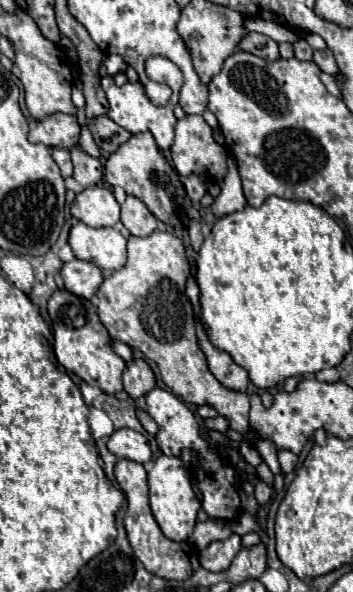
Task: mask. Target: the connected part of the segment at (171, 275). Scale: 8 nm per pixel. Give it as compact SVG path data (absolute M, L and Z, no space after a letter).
M156 230L146 238L130 236L128 262L124 268L104 280L98 290L98 316L108 328L110 338L140 350L158 366L162 382L188 404L210 404L220 414L230 418L230 428L236 432L248 430L250 400L242 392L226 390L208 370L204 352L196 336L194 308L186 296L186 276L190 264L182 240L172 232Z

